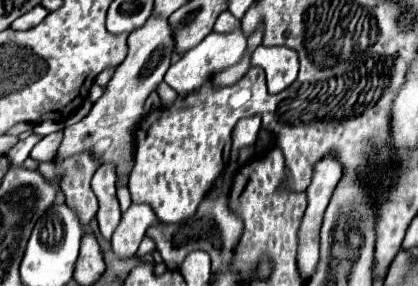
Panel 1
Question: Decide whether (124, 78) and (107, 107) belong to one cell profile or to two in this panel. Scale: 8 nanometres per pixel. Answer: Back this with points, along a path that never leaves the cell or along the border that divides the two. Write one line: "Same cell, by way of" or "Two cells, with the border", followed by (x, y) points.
Same cell, by way of (112, 91)

